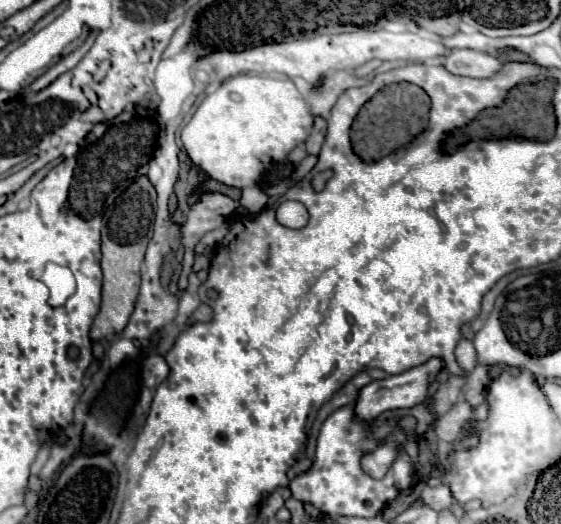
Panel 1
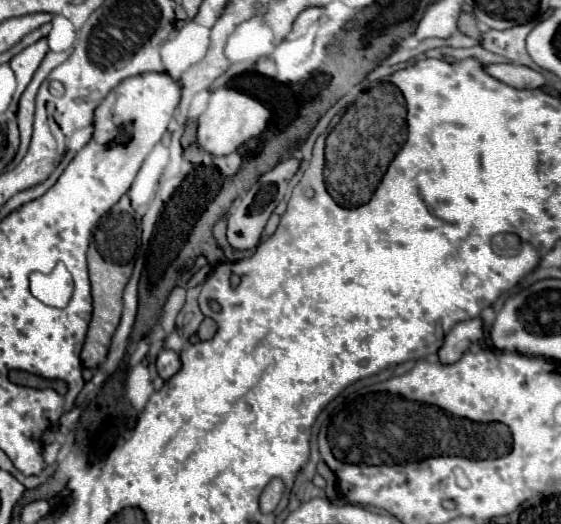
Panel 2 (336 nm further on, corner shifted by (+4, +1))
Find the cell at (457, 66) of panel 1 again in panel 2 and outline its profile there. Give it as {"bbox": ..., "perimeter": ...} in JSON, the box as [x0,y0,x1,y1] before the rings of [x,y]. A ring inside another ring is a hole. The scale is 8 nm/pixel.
{"bbox":[485,63,545,89],"perimeter":[[[493,63],[493,65],[485,65],[485,71],[491,77],[495,77],[495,79],[499,79],[515,89],[535,89],[535,87],[541,87],[545,83],[541,73],[537,73],[529,67],[523,67],[523,65]]]}

